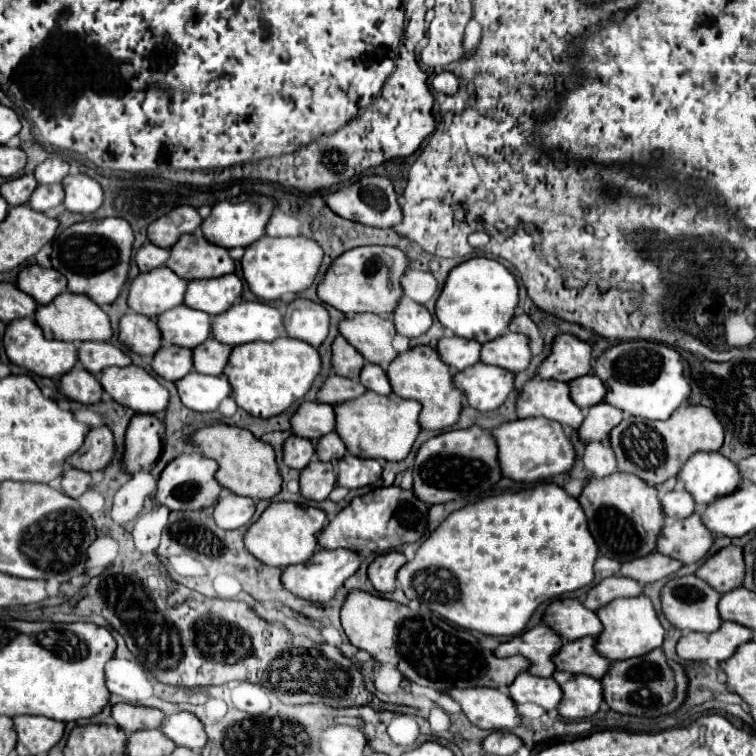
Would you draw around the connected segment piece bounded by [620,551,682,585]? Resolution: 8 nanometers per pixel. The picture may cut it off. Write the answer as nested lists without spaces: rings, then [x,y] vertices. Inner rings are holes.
[[[650,553],[644,559],[634,559],[630,563],[624,563],[620,569],[620,575],[636,579],[640,585],[660,581],[672,573],[676,573],[682,567],[678,559],[672,559],[662,553]]]

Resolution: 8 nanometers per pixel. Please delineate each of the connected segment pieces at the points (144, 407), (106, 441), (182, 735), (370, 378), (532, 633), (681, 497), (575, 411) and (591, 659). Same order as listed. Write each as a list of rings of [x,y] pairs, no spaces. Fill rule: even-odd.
[[[108,367],[100,375],[100,383],[116,403],[138,413],[160,413],[168,407],[168,389],[142,367]]]
[[[94,427],[90,429],[84,447],[80,447],[80,451],[76,451],[66,463],[70,467],[82,469],[82,471],[102,471],[104,467],[108,467],[114,459],[114,435],[108,427]]]
[[[180,711],[172,713],[160,725],[160,731],[168,735],[176,745],[184,745],[192,751],[200,751],[206,745],[206,733],[196,715]]]
[[[366,363],[362,373],[360,373],[360,381],[370,389],[370,391],[376,391],[380,395],[390,395],[392,393],[392,385],[388,381],[388,375],[386,371],[380,367],[380,365],[374,365],[374,363]]]
[[[536,625],[528,629],[526,633],[502,643],[494,653],[498,657],[510,657],[510,655],[520,653],[526,659],[530,659],[532,675],[552,677],[552,673],[556,671],[556,665],[552,659],[560,651],[562,645],[564,645],[562,637],[554,629],[546,625]]]
[[[682,487],[666,493],[662,497],[662,505],[664,505],[664,513],[670,519],[686,519],[696,511],[696,503],[692,495],[688,495],[688,491],[684,491]]]
[[[534,377],[518,397],[518,417],[546,417],[572,429],[580,429],[584,413],[572,403],[568,383]]]
[[[582,637],[582,639],[578,639],[578,643],[566,643],[562,647],[562,651],[570,653],[570,659],[562,661],[564,667],[560,671],[584,673],[584,675],[602,679],[604,671],[608,671],[608,667],[610,667],[610,661],[598,653],[594,637]],[[574,665],[576,665],[576,669],[574,669]]]

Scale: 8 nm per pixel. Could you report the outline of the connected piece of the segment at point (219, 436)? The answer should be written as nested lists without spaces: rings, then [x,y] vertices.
[[[212,425],[200,429],[194,437],[194,443],[202,447],[202,453],[214,459],[220,467],[216,471],[216,479],[222,487],[230,489],[236,495],[252,497],[254,501],[260,499],[272,499],[282,489],[282,475],[276,463],[276,453],[270,443],[260,441],[250,431],[240,427],[228,427],[228,425]]]

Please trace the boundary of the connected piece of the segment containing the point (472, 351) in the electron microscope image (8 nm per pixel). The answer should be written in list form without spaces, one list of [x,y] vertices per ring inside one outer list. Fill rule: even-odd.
[[[442,337],[436,351],[450,365],[450,369],[464,371],[480,361],[480,347],[480,343],[462,337]]]

